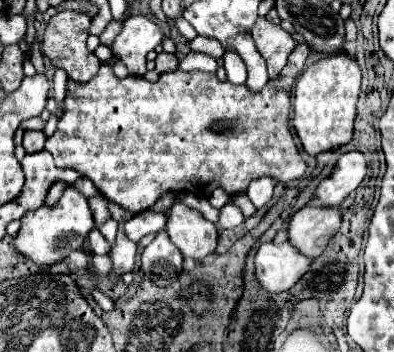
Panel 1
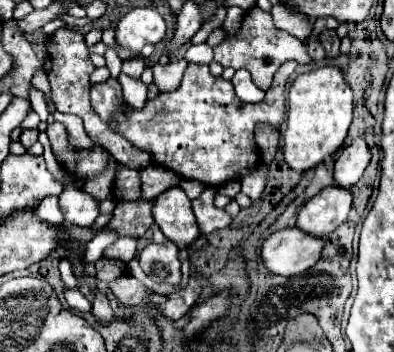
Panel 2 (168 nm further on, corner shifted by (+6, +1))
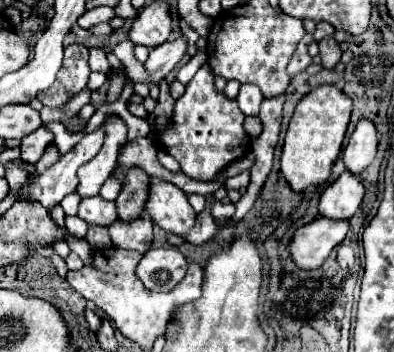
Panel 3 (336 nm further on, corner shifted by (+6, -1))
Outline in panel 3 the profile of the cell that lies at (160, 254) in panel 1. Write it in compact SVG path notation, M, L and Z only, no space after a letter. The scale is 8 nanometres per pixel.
M174 247L148 249L136 267L136 275L150 291L172 291L186 275L186 259Z

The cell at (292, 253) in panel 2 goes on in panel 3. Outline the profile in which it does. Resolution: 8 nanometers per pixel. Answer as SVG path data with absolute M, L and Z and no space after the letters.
M318 217L308 225L294 231L288 253L300 269L316 269L324 265L330 251L344 241L348 233L348 221L332 221Z

